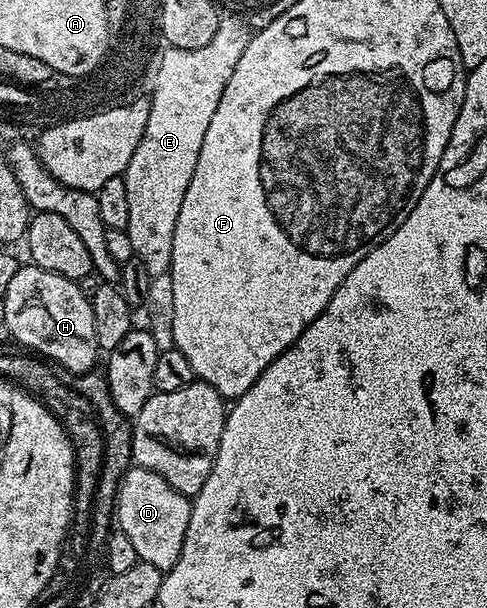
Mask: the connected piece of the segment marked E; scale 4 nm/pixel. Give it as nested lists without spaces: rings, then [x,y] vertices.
[[[220,26],[217,36],[213,36],[213,40],[201,48],[167,48],[164,51],[159,72],[153,76],[153,89],[149,94],[149,124],[145,126],[145,136],[141,136],[141,144],[137,144],[137,152],[133,152],[133,160],[129,160],[127,172],[122,175],[125,192],[129,192],[129,224],[126,228],[129,244],[133,244],[134,257],[145,264],[145,272],[149,272],[152,278],[166,274],[171,269],[173,232],[177,228],[177,216],[181,213],[181,200],[185,200],[189,180],[193,180],[193,168],[197,168],[197,156],[201,156],[201,140],[205,140],[209,120],[213,120],[213,112],[217,112],[217,104],[221,104],[221,92],[225,92],[225,84],[229,84],[233,68],[237,68],[237,60],[231,58],[233,54],[223,54],[223,29]]]

